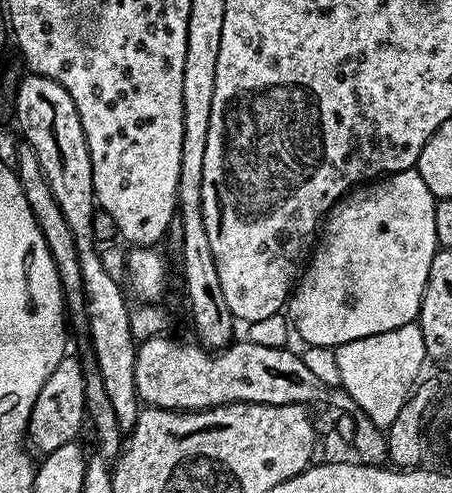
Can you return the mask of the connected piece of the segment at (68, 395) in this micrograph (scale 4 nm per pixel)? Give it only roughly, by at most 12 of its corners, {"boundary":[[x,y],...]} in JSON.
{"boundary":[[65,355],[38,391],[26,441],[47,455],[86,425],[83,373]]}

